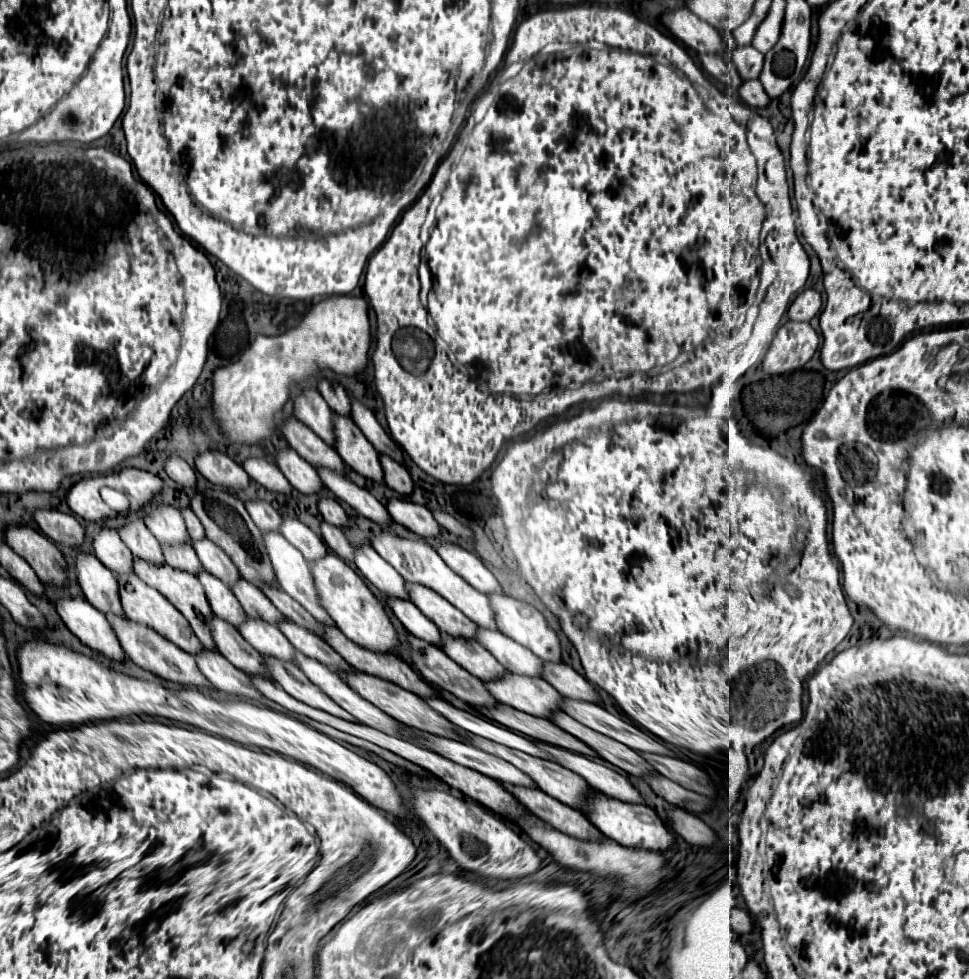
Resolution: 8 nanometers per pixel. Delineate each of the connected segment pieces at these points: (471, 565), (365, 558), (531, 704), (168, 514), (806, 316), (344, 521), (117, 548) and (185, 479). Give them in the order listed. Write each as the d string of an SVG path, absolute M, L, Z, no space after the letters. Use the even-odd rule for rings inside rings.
M449 542L435 544L435 550L453 572L457 572L463 580L467 580L479 592L483 592L483 594L491 594L491 592L503 594L497 578L487 570L487 566L481 562L481 558L477 554L471 554L471 552L463 550L461 546L449 544Z
M363 544L361 548L355 548L355 564L361 574L385 596L409 600L407 582L403 580L403 576L389 562L385 562L371 546Z
M507 674L499 680L493 680L493 682L485 682L485 686L489 688L489 692L503 704L511 706L511 708L517 708L521 712L527 712L531 716L539 716L539 718L551 718L551 712L559 710L559 692L547 684L545 680L541 678L529 678L529 676L519 676L519 674Z
M159 506L145 518L147 528L161 544L191 544L183 516L173 506Z
M817 290L801 292L789 306L789 318L795 322L809 322L821 310L821 294Z
M321 498L319 500L319 510L321 510L325 522L329 522L337 528L349 528L349 516L345 514L345 510L335 500Z
M103 530L93 540L95 556L115 574L131 574L133 572L133 552L123 544L115 530Z
M169 456L165 462L165 472L183 488L187 490L195 490L197 488L197 476L193 472L193 468L181 460L179 456Z

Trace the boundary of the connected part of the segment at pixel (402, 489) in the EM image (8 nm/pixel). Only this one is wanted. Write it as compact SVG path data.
M381 456L381 466L385 470L385 484L391 490L395 490L401 496L411 496L413 494L413 480L411 480L407 468L397 464L395 460L389 460L387 456Z

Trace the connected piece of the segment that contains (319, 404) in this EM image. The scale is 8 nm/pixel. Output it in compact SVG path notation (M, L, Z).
M307 390L295 400L297 418L307 424L325 444L335 444L335 426L333 412L317 390Z

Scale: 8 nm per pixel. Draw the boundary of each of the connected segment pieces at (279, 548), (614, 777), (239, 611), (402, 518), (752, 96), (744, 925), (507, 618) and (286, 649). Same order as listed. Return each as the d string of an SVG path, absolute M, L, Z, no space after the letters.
M267 532L263 534L263 540L267 544L279 586L307 612L311 612L311 616L317 618L321 624L335 626L331 616L327 616L325 608L319 604L319 594L315 592L315 578L311 576L309 562L303 558L303 554L281 534Z
M539 744L543 750L547 750L549 754L553 754L561 766L577 772L579 776L583 776L593 788L599 788L601 792L607 792L607 796L615 796L617 800L631 800L631 804L641 804L643 798L637 792L637 788L619 772L587 758L581 754L575 754L571 750L565 748L557 748L551 744Z
M201 572L197 578L205 588L207 600L211 604L215 616L223 618L227 624L231 624L235 628L235 624L239 624L239 620L243 620L243 616L247 616L247 614L243 612L243 606L235 600L235 594L231 592L231 588L227 588L221 580L211 576L209 572Z
M393 498L389 500L387 510L395 522L399 522L401 526L405 526L407 530L415 532L421 538L437 538L441 534L439 522L433 518L433 514L425 506L413 504L411 500Z
M747 80L743 82L743 86L739 88L739 94L743 98L743 102L751 108L767 108L771 98L767 96L763 84L759 84L759 80Z
M735 908L733 914L731 914L731 926L735 930L735 934L749 934L753 930L753 918L747 910L739 910Z
M491 594L489 596L491 600L491 606L495 610L495 618L497 618L497 624L499 624L499 630L513 638L515 642L519 642L521 646L529 648L535 656L539 656L541 660L547 660L547 662L561 662L561 642L559 642L559 636L557 632L547 624L545 616L533 608L531 604L527 602L521 602L521 600L515 600L515 598L509 598L509 596L497 596L497 594Z
M247 618L245 624L239 626L239 632L263 656L275 656L295 664L295 648L291 648L291 642L283 636L283 632L279 632L279 628L267 624L265 620Z

